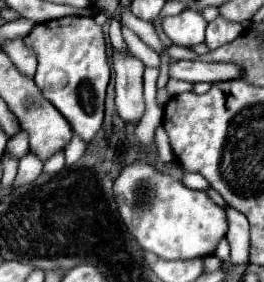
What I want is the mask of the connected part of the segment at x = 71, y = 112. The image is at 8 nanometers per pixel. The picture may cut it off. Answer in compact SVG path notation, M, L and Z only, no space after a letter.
M61 17L33 25L23 41L35 51L39 61L35 85L71 123L73 133L89 143L103 125L103 101L109 85L109 61L103 29L93 17Z

